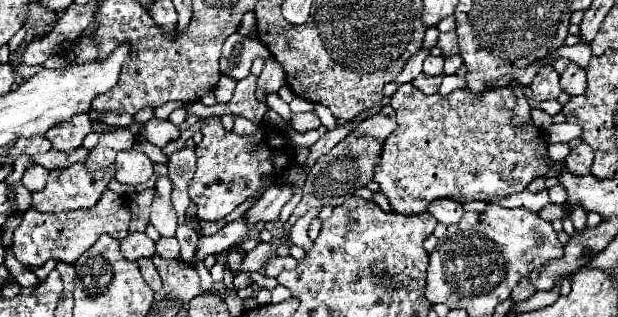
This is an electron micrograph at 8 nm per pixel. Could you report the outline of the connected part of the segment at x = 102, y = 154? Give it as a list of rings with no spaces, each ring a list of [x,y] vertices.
[[[92,121],[92,131],[100,135],[98,145],[88,153],[84,165],[90,171],[98,171],[112,165],[118,151],[130,150],[136,143],[136,137],[132,135],[130,127],[118,127],[112,129],[110,125],[102,121]]]

